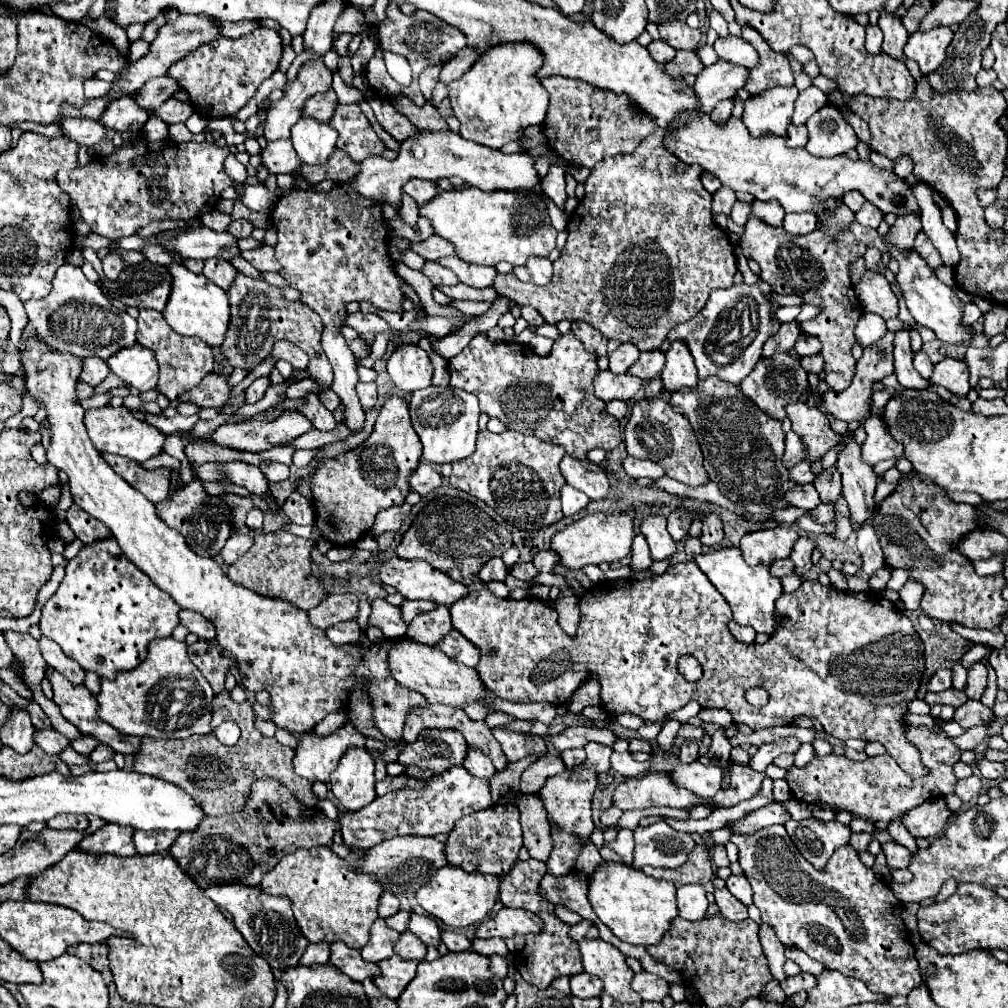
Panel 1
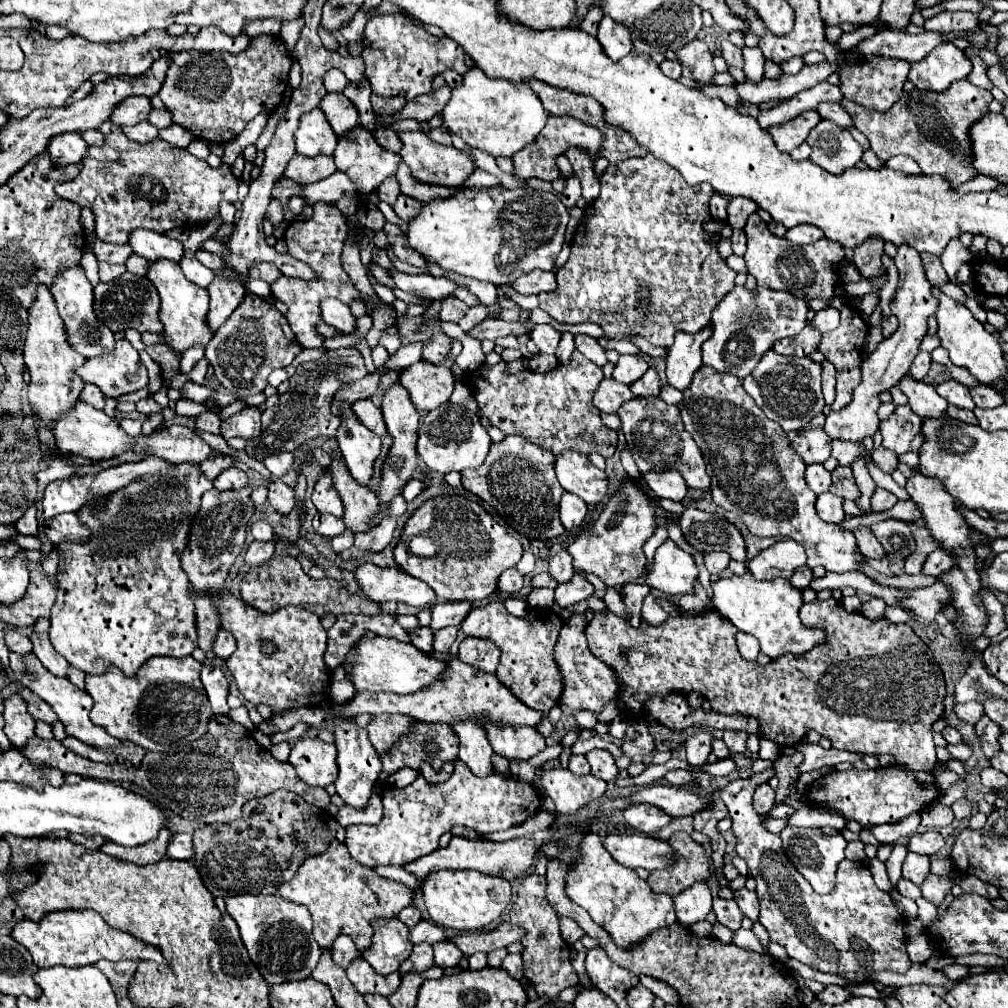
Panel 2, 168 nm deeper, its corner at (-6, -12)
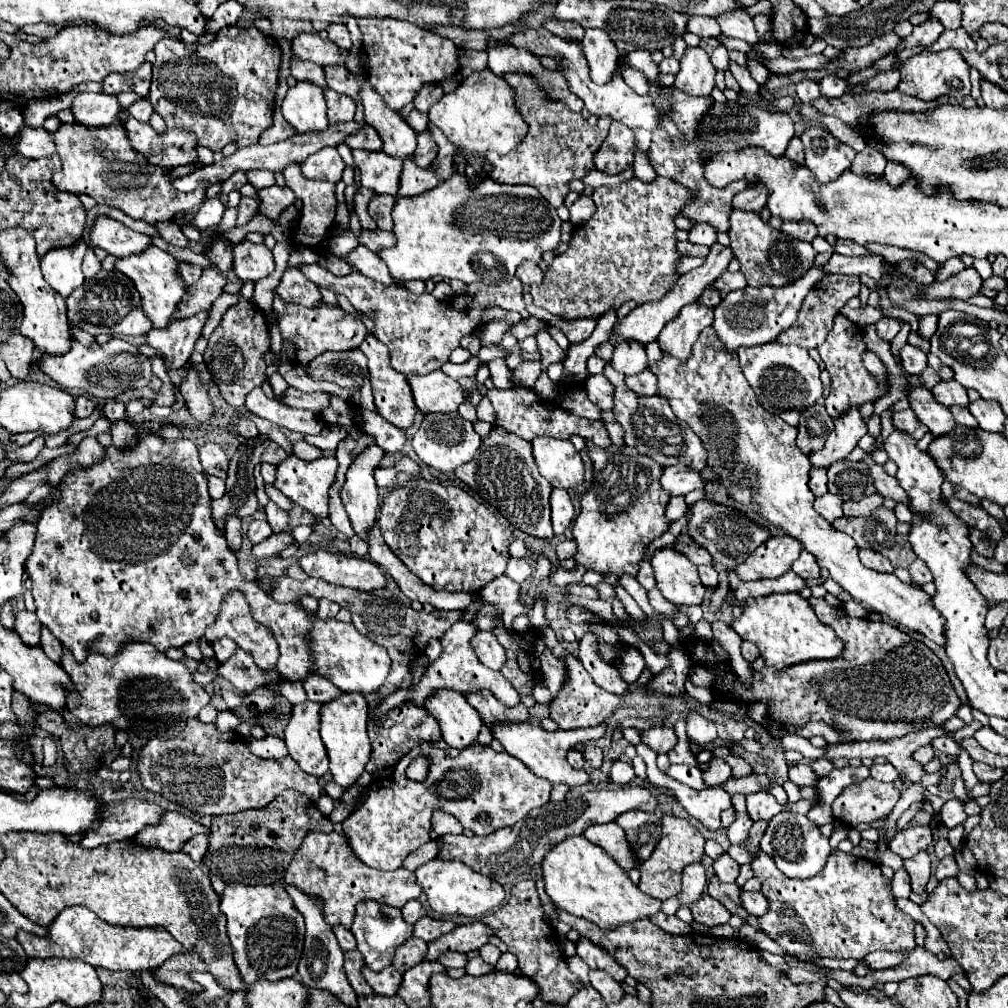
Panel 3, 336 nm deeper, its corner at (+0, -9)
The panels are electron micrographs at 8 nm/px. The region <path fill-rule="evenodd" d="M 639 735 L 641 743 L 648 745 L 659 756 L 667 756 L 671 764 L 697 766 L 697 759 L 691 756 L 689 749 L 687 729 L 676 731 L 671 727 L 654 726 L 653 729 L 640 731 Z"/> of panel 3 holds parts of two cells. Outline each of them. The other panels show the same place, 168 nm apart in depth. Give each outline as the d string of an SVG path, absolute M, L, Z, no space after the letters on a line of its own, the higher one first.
M654 726L653 729L640 731L639 735L642 739L641 743L648 745L648 748L659 756L672 749L679 739L678 731L671 727Z
M687 729L678 731L679 739L672 749L669 749L664 755L670 760L671 764L687 764L697 766L695 756L691 756L689 742L687 741Z

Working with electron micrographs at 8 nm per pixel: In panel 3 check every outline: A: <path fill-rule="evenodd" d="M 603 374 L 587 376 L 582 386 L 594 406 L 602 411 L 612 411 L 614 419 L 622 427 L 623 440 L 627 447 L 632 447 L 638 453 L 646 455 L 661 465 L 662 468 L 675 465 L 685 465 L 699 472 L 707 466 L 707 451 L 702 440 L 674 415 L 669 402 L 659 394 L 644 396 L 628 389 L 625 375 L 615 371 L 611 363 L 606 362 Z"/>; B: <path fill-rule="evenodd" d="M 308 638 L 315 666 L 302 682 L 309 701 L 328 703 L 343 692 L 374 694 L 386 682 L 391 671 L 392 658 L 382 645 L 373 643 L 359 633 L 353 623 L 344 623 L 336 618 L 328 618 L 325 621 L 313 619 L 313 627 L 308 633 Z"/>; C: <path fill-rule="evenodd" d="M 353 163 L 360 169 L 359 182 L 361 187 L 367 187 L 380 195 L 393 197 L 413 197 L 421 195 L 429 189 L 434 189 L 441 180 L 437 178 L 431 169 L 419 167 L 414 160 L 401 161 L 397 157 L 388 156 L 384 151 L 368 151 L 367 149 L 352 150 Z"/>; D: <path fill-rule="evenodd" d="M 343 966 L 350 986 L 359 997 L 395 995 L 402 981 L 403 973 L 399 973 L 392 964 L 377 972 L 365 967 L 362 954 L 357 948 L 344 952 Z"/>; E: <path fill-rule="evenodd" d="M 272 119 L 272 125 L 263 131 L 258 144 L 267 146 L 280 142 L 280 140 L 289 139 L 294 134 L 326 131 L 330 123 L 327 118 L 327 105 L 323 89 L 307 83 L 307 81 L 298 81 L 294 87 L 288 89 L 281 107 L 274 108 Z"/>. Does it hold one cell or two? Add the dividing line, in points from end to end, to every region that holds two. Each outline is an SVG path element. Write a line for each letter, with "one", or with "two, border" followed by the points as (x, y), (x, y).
A: two, border (603, 374), (614, 388), (612, 409)
B: two, border (313, 671), (323, 675), (342, 692)
C: two, border (403, 161), (399, 174), (398, 195)
D: two, border (364, 965), (362, 968), (363, 979), (374, 993)
E: two, border (281, 107), (280, 112), (283, 119), (292, 128), (294, 133)

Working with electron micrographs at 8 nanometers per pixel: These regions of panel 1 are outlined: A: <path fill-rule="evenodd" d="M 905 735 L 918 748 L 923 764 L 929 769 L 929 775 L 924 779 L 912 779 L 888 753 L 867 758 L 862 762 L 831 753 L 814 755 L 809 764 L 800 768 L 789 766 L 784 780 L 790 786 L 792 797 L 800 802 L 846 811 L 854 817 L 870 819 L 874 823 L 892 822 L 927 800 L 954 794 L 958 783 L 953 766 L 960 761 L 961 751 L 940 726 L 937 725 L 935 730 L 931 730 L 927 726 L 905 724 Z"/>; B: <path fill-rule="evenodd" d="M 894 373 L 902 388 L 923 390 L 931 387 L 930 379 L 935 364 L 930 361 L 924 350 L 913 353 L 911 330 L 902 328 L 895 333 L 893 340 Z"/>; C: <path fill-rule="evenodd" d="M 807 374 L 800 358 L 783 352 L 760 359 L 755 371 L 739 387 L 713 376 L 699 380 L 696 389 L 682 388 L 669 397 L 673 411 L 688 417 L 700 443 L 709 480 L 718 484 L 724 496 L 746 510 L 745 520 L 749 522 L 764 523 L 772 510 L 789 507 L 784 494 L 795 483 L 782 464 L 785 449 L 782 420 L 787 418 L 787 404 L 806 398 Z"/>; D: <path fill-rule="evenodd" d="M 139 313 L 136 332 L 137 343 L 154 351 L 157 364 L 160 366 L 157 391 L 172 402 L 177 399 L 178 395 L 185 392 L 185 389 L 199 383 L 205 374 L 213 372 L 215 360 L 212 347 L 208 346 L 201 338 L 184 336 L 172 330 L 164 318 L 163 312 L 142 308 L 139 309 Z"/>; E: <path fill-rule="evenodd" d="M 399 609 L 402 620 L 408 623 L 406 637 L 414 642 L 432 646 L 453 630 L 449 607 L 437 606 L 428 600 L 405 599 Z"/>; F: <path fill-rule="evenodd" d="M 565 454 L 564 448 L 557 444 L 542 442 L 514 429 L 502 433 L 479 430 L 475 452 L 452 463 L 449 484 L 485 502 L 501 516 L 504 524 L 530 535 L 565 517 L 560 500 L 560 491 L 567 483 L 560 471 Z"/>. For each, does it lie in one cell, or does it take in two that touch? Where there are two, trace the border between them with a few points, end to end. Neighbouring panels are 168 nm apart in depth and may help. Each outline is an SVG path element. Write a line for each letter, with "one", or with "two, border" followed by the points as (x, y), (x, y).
A: one
B: two, border (913, 353), (913, 367), (928, 380)
C: two, border (740, 387), (740, 390), (766, 415), (781, 421)
D: one
E: two, border (437, 606), (421, 611), (408, 623)
F: one

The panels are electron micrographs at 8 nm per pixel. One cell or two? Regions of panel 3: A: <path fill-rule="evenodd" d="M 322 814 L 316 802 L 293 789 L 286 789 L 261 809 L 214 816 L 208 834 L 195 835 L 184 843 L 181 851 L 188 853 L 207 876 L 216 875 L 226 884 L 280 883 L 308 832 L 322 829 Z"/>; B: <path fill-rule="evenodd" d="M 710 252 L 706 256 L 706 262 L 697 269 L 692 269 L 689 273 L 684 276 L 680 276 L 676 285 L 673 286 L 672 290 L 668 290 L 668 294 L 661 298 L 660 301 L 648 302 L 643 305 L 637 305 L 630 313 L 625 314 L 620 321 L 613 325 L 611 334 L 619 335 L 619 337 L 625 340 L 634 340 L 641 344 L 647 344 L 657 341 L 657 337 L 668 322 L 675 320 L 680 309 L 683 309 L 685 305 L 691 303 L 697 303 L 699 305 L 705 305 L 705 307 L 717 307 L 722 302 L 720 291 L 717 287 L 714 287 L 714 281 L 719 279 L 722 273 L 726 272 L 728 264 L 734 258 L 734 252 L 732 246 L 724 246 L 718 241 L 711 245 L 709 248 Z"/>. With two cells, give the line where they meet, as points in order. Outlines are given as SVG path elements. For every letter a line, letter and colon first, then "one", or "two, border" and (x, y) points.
A: two, border (207, 834), (206, 852), (198, 863)
B: two, border (713, 284), (709, 283), (695, 299), (695, 302)

